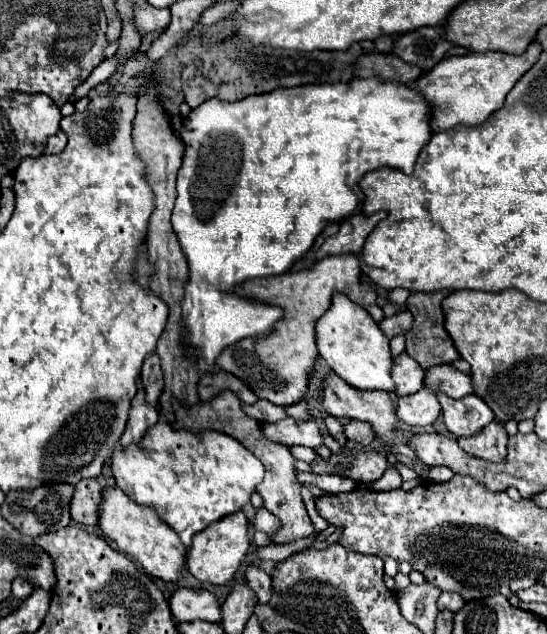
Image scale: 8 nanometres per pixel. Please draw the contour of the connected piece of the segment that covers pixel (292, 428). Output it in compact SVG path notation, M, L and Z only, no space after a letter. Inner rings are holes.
M284 418L280 422L260 422L260 428L264 430L264 436L272 442L280 442L284 446L308 446L316 448L322 444L320 430L316 422L312 420L294 420L294 418Z

